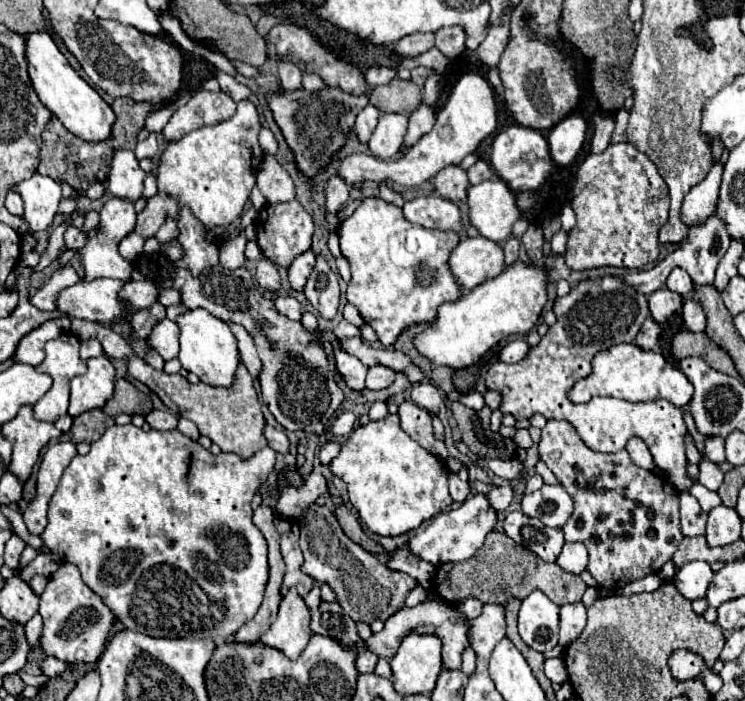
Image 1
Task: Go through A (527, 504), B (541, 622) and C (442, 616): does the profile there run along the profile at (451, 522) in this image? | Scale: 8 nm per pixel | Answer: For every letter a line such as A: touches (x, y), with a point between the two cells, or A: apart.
A: apart
B: apart
C: apart

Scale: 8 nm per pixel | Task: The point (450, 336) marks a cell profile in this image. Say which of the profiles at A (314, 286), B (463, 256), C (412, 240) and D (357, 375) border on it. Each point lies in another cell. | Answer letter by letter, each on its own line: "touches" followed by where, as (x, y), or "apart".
A: apart
B: touches (483, 281)
C: touches (443, 303)
D: apart

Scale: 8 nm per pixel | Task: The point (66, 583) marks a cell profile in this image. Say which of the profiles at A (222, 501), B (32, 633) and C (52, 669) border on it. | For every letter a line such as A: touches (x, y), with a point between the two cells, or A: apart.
A: touches (90, 588)
B: touches (42, 628)
C: touches (58, 659)

